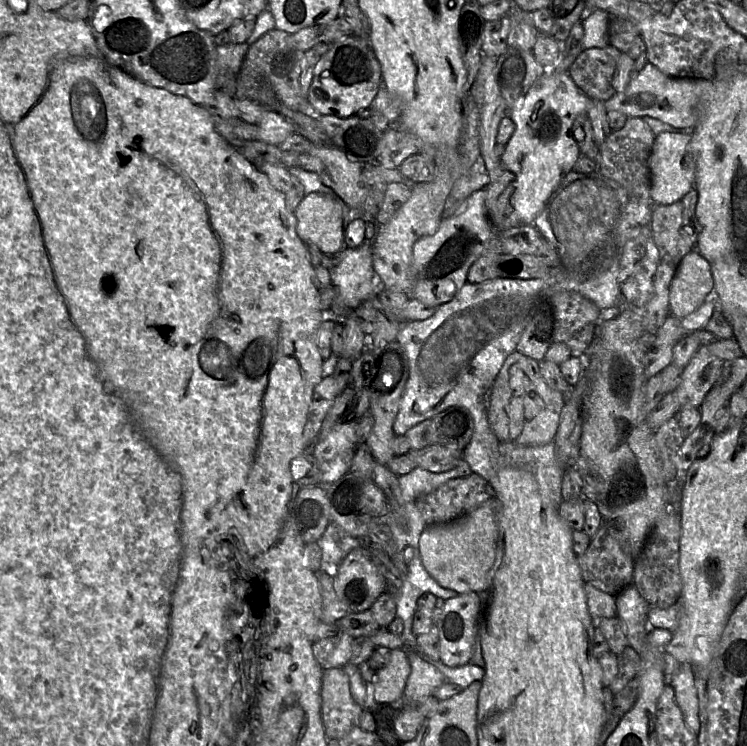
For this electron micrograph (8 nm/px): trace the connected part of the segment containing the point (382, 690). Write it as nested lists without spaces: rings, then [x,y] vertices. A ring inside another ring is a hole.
[[[391,650],[387,666],[378,670],[370,684],[371,698],[375,704],[390,704],[400,700],[410,674],[406,650]]]

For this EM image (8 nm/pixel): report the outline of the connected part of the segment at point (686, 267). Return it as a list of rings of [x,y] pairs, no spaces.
[[[696,250],[681,260],[669,289],[670,313],[681,319],[697,310],[714,292],[709,262]]]

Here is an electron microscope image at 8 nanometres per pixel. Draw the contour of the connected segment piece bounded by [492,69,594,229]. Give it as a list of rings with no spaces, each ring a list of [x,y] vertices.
[[[567,71],[546,73],[529,89],[529,91],[510,110],[509,116],[515,123],[515,131],[506,144],[500,161],[515,175],[515,179],[498,197],[492,211],[492,219],[499,228],[532,225],[537,215],[543,210],[551,193],[559,183],[573,170],[580,154],[580,145],[573,136],[573,122],[577,116],[587,114],[591,107],[591,98],[585,95],[575,84]]]

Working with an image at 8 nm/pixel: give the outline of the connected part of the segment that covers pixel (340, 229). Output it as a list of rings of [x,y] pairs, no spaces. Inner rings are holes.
[[[306,195],[294,213],[296,232],[304,244],[313,244],[326,255],[336,255],[347,248],[341,207],[329,195]]]

